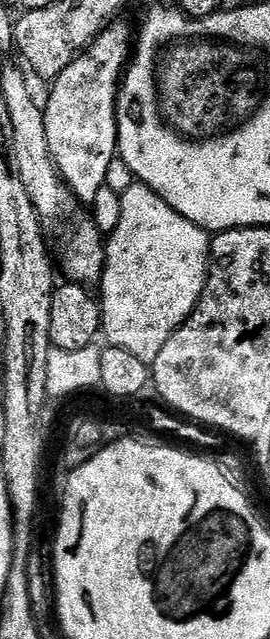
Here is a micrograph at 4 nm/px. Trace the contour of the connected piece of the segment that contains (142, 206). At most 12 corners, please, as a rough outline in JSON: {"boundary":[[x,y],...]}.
{"boundary":[[139,183],[120,194],[98,297],[151,363],[208,278],[208,230]]}

